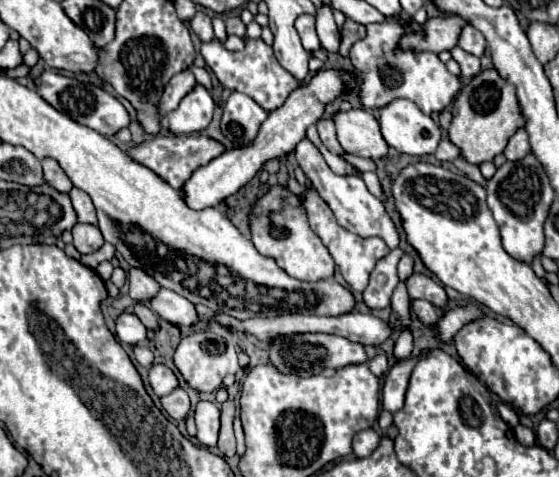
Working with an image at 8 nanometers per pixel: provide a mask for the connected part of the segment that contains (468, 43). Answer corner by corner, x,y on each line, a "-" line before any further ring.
465,25
459,33
459,47
471,55
481,57
485,51
485,37
481,31
477,31
471,25

